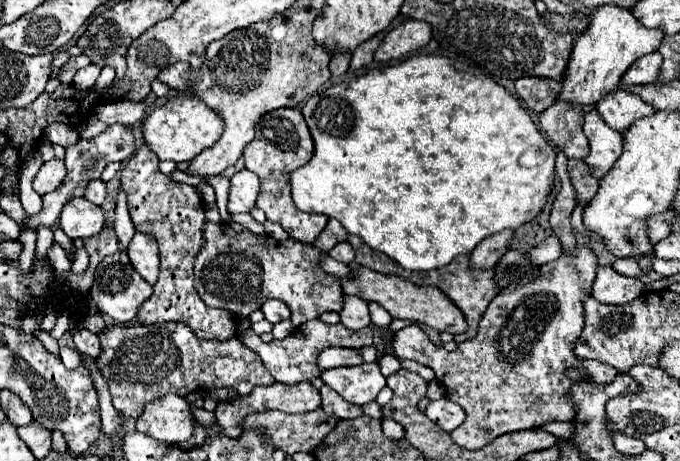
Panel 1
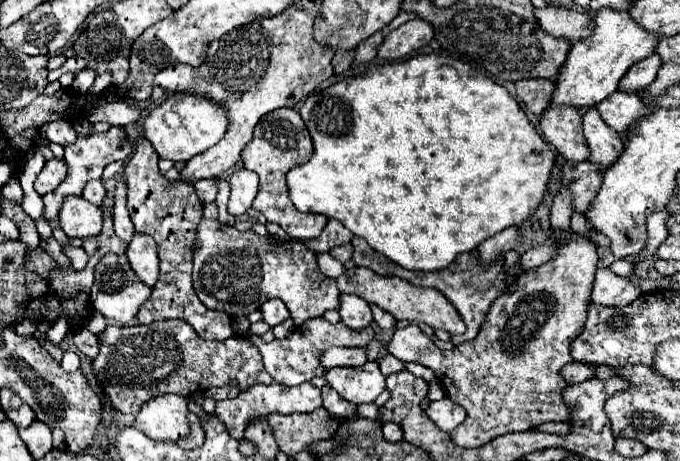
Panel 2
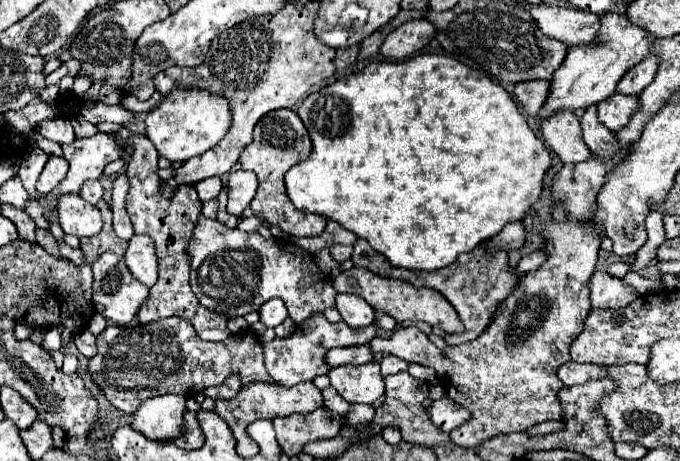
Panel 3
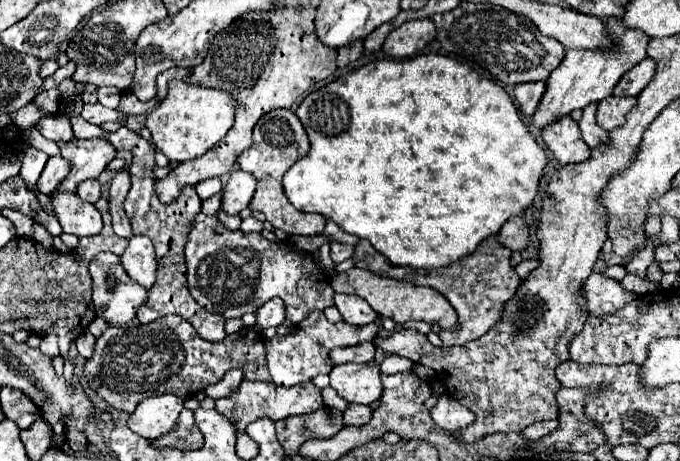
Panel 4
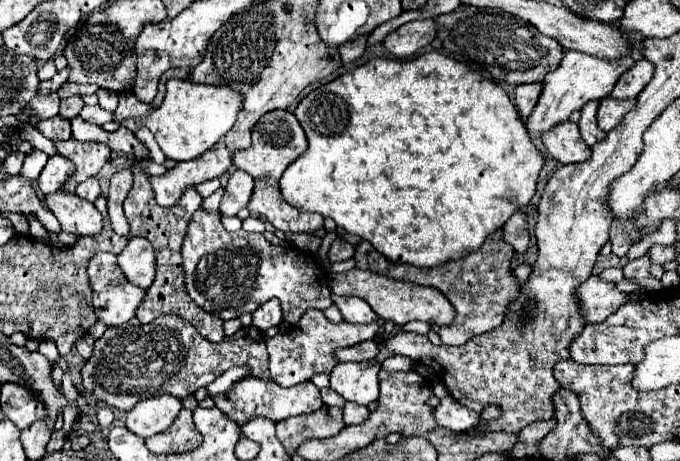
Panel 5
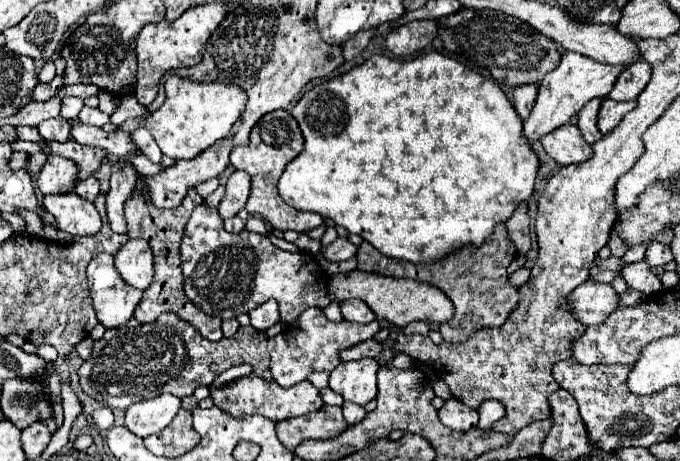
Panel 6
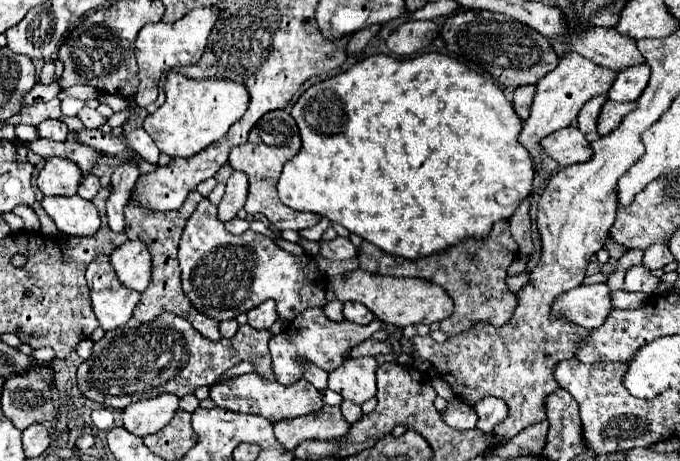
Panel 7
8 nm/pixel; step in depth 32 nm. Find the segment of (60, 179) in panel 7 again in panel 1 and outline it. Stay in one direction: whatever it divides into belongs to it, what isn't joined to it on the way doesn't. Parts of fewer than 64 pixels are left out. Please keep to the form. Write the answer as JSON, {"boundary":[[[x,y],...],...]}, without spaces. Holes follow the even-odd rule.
{"boundary":[[[50,160],[50,162],[44,162],[38,170],[38,174],[34,176],[34,190],[42,196],[42,194],[48,194],[48,192],[54,192],[66,178],[66,166],[62,160]]]}

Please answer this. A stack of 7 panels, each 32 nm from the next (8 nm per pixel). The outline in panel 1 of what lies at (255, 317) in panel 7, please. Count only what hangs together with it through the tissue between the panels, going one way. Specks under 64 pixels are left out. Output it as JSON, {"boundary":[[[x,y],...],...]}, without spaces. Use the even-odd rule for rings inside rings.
{"boundary":[[[268,300],[268,302],[262,306],[262,312],[264,312],[266,320],[272,322],[272,324],[290,318],[290,308],[288,308],[284,302],[280,302],[280,300]]]}

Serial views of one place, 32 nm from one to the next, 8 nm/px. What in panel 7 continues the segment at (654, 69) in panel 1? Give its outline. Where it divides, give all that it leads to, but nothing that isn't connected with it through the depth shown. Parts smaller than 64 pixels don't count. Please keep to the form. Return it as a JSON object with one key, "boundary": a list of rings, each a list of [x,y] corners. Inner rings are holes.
{"boundary":[[[646,62],[626,68],[616,76],[612,90],[608,92],[608,98],[612,98],[614,102],[634,102],[644,92],[648,80],[650,80],[650,68]]]}

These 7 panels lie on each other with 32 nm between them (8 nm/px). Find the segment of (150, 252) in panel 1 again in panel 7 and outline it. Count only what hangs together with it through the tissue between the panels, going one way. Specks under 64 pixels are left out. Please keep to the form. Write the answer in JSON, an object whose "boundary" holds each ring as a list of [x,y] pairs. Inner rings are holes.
{"boundary":[[[128,240],[110,256],[120,282],[132,290],[144,292],[152,276],[152,256],[142,240]]]}

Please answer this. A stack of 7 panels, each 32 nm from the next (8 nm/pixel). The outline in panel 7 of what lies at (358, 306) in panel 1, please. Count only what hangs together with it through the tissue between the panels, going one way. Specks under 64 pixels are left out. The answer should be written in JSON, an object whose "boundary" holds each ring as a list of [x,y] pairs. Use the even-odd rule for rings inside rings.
{"boundary":[[[344,302],[344,318],[356,324],[370,324],[376,316],[362,302]]]}

